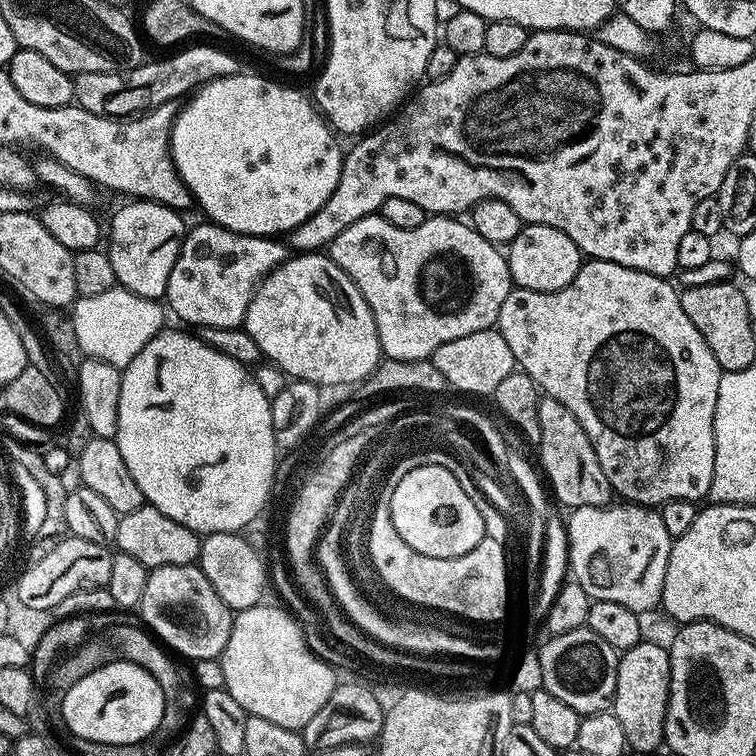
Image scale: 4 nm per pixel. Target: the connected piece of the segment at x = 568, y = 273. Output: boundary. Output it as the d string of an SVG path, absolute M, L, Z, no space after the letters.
M524 224L520 233L506 244L508 273L515 287L535 292L557 292L566 287L578 274L582 253L562 230L545 224Z

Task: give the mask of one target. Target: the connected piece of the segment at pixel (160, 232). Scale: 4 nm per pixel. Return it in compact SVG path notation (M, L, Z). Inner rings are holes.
M135 198L124 202L113 214L112 225L106 228L106 251L110 266L114 266L119 287L142 298L164 300L166 286L170 282L170 270L174 270L174 262L178 262L186 235L186 223L180 216L183 215L170 206Z

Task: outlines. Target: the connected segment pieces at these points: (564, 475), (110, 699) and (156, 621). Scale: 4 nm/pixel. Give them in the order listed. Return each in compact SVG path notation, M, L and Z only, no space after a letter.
M544 396L537 403L536 410L540 427L540 464L544 474L542 468L541 471L551 495L556 500L560 499L568 510L582 506L605 507L613 499L614 493L606 474L602 474L602 466L598 466L598 454L594 454L594 446L590 438L586 438L586 430L578 426L578 418L574 418L574 414L570 414L562 402L549 396Z
M123 658L109 659L100 668L74 683L66 692L61 714L66 729L73 737L90 743L134 744L150 741L159 724L165 723L165 700L162 687L140 665Z
M196 564L151 569L146 590L142 590L138 615L144 619L143 627L161 645L167 646L177 657L185 656L188 662L219 658L232 629L233 613L220 601Z

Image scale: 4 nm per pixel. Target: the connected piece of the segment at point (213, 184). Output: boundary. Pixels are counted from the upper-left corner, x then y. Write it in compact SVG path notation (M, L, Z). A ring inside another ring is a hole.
M245 70L230 77L218 77L212 81L206 81L179 105L176 120L172 123L172 131L168 138L168 151L171 153L173 166L176 168L177 174L180 175L182 182L188 187L193 201L198 205L198 208L200 204L201 210L208 215L205 217L211 223L238 234L276 238L281 234L291 232L302 222L306 222L306 218L313 216L326 202L326 198L330 196L334 186L338 184L342 148L340 152L340 144L336 139L338 139L337 133L333 131L328 121L320 115L315 103L309 97L307 100L298 89L291 88L288 84L279 84L276 80L267 80L264 76L255 76L251 70Z

